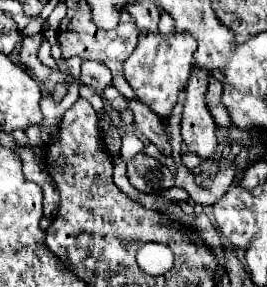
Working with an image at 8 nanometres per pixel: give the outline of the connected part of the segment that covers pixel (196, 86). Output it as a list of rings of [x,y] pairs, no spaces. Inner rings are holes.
[[[195,66],[195,70],[189,76],[187,84],[187,100],[183,108],[183,120],[181,120],[181,136],[183,144],[191,154],[197,154],[203,162],[211,160],[211,156],[217,150],[217,124],[213,122],[203,94],[207,90],[207,70],[201,70]]]

